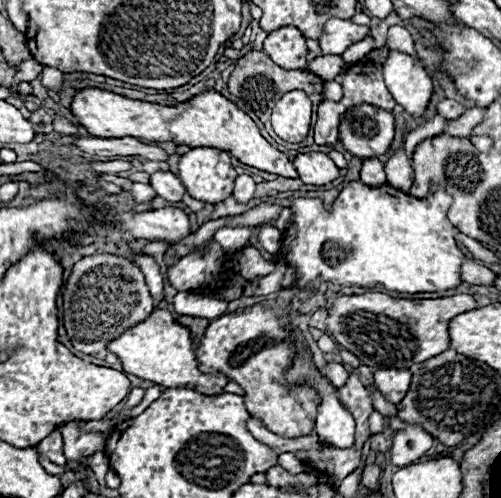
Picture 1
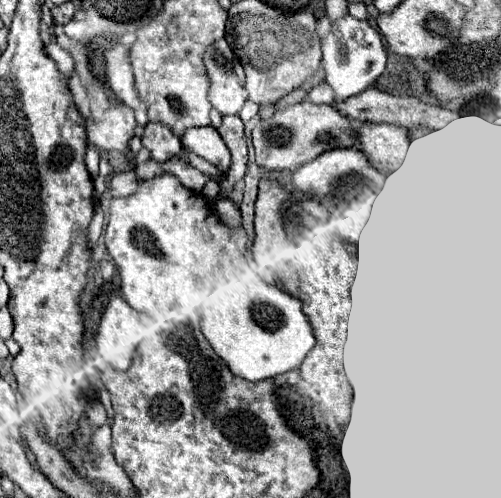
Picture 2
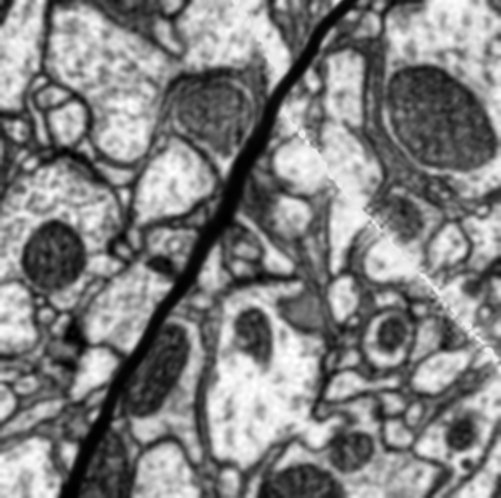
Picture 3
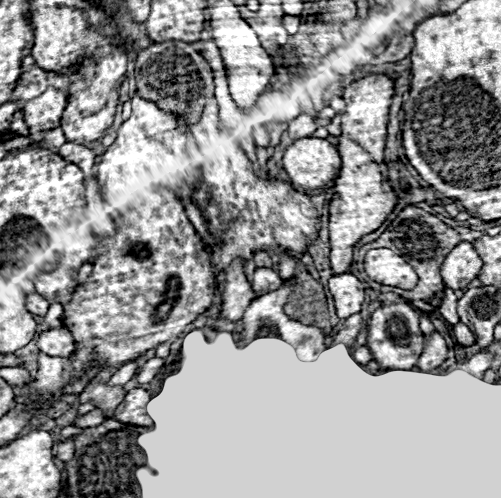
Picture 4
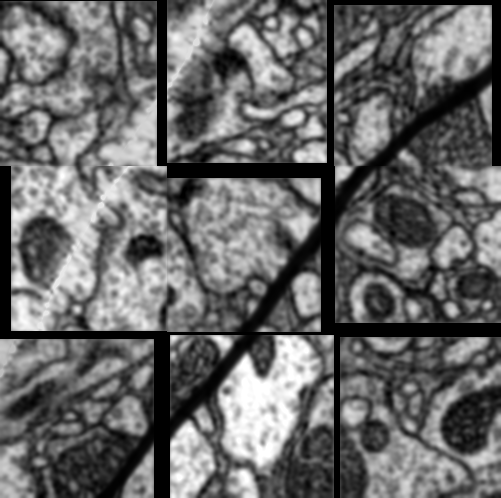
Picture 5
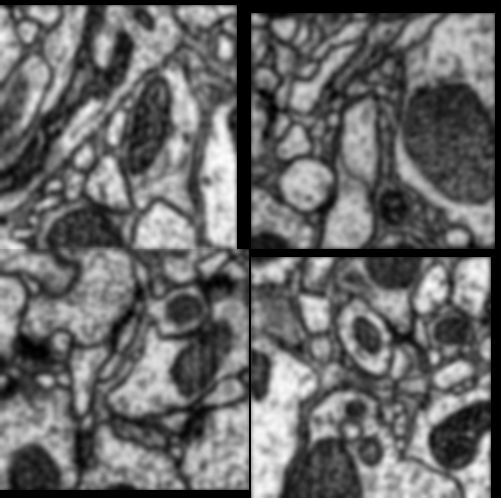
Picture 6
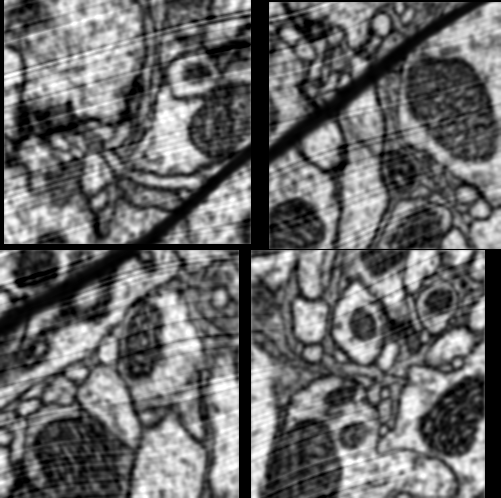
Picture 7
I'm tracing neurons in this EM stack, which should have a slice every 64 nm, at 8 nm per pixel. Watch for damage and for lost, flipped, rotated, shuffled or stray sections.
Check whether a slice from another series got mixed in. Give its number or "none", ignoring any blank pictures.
2

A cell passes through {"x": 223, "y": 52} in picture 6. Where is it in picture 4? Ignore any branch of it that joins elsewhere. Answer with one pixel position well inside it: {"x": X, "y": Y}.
{"x": 266, "y": 280}

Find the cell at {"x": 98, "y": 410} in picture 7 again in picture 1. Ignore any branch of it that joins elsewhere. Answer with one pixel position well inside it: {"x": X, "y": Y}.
{"x": 395, "y": 384}

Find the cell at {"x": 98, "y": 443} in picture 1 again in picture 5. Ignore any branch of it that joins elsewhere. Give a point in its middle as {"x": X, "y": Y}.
{"x": 33, "y": 128}

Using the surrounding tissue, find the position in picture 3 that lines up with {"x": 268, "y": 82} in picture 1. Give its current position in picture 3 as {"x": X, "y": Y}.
{"x": 409, "y": 229}

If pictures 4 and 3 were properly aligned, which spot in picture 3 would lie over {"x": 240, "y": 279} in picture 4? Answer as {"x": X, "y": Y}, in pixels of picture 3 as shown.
{"x": 216, "y": 270}

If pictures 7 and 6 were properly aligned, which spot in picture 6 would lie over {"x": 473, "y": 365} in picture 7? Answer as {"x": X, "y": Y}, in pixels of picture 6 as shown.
{"x": 484, "y": 385}

